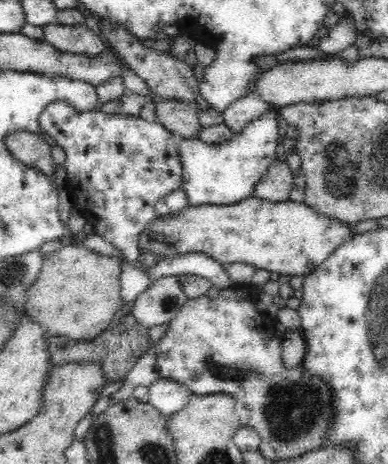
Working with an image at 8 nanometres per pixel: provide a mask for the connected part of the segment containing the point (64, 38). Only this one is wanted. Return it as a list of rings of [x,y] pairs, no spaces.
[[[53,21],[42,26],[44,38],[60,52],[72,54],[85,54],[86,56],[98,56],[104,51],[103,40],[90,30],[85,23],[64,26]]]

